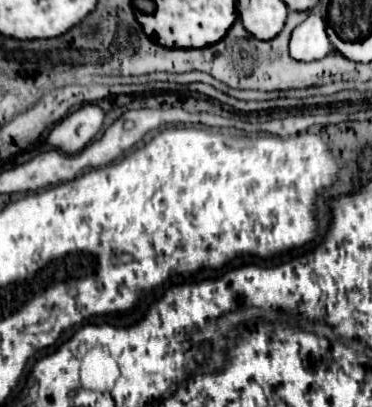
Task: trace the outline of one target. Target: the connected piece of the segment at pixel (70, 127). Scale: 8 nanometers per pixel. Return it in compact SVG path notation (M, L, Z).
M83 105L51 129L47 143L67 155L73 155L89 145L89 141L103 127L103 119L105 113L99 105Z

